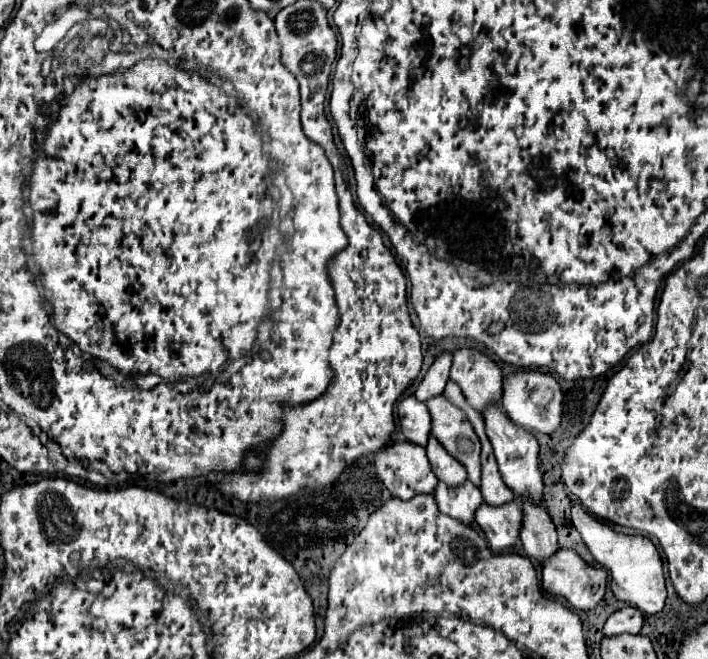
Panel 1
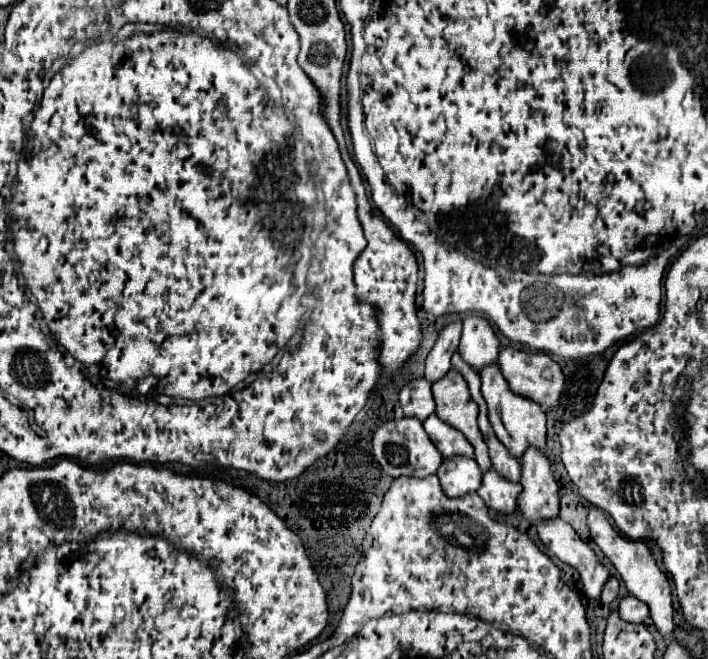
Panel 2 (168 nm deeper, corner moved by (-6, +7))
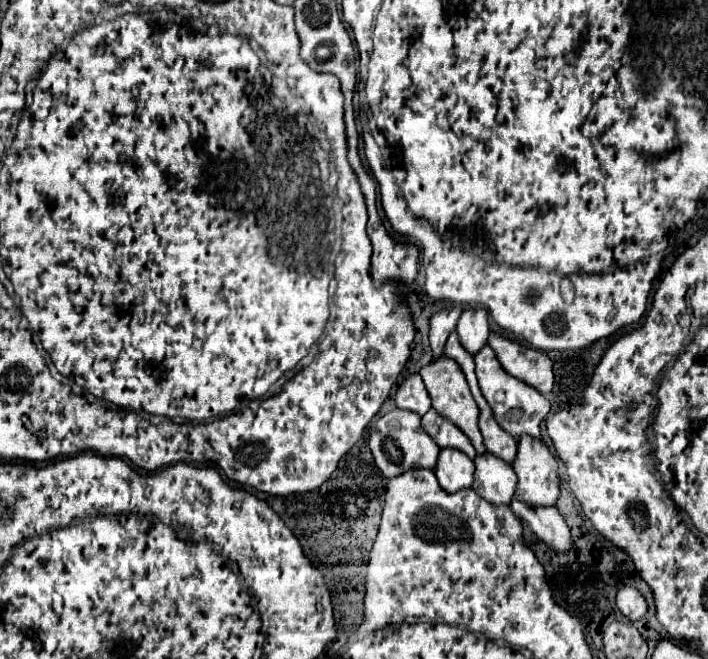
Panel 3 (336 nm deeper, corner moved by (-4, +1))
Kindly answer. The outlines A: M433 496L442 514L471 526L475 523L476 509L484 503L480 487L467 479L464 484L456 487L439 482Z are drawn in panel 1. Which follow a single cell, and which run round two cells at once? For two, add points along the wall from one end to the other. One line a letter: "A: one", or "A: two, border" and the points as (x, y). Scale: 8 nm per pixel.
A: one

